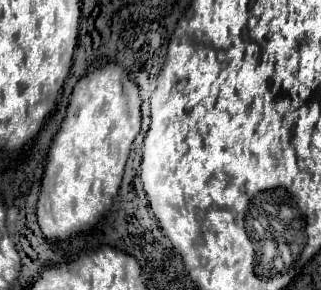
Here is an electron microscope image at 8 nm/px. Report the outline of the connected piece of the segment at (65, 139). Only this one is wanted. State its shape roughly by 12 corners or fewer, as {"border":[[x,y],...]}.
{"border":[[116,63],[72,91],[38,223],[64,241],[106,217],[140,131]]}

